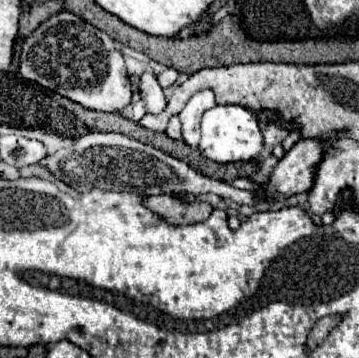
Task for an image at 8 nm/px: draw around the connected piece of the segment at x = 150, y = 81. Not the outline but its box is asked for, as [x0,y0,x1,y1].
[139,73,167,115]

